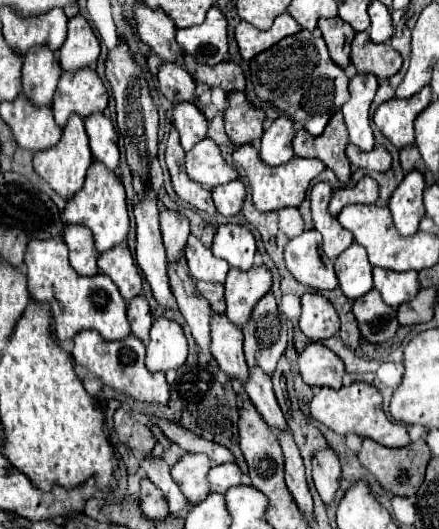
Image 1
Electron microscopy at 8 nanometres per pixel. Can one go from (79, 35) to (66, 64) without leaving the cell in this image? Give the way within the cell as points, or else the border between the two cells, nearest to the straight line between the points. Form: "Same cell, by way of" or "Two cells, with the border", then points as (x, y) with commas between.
Same cell, by way of (68, 51)

